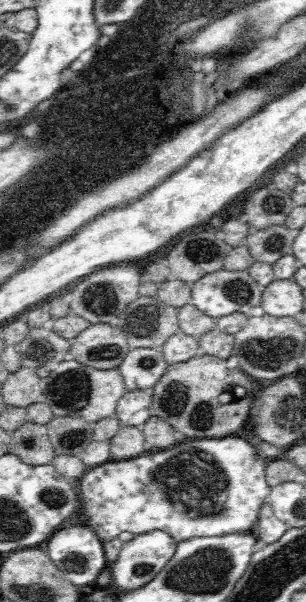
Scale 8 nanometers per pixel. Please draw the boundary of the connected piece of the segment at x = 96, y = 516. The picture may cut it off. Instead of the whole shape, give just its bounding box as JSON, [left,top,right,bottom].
[76,438,271,543]

